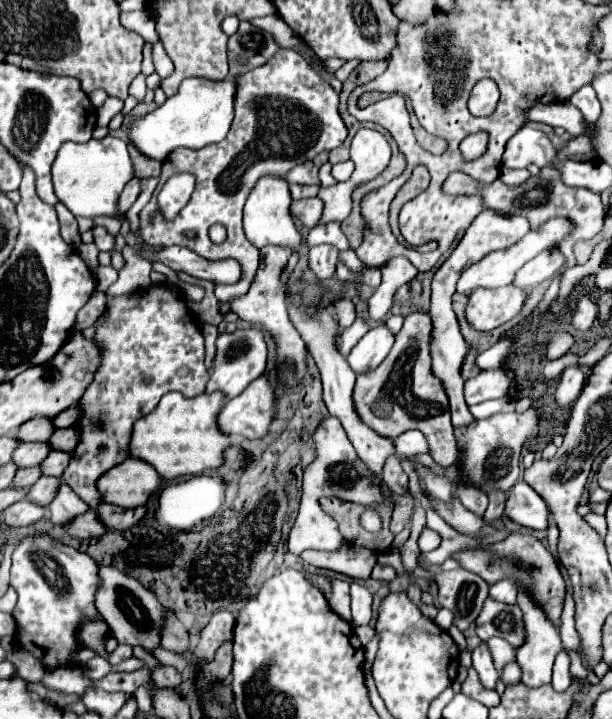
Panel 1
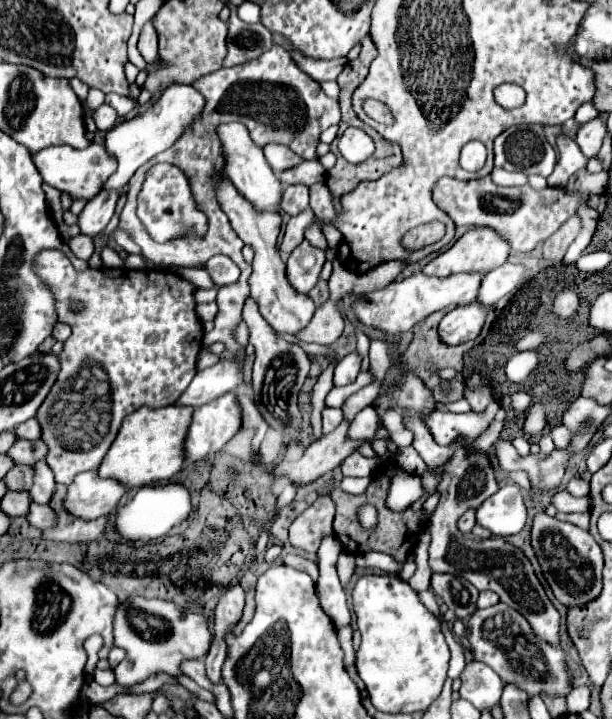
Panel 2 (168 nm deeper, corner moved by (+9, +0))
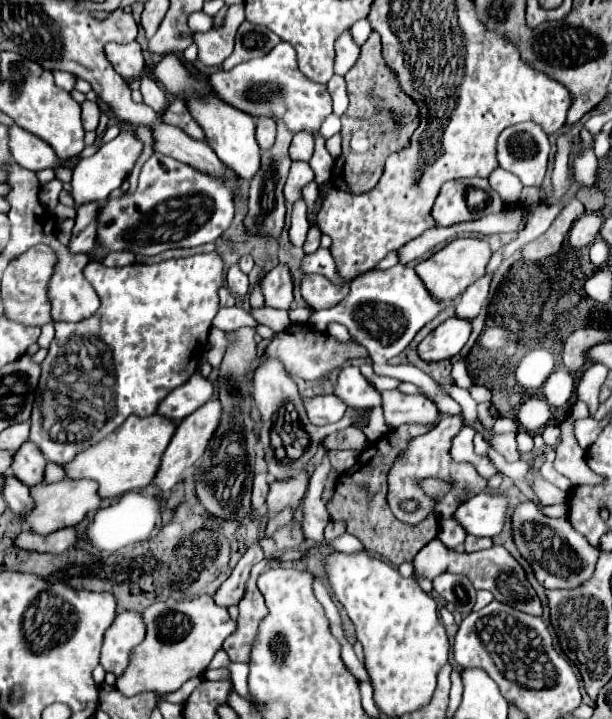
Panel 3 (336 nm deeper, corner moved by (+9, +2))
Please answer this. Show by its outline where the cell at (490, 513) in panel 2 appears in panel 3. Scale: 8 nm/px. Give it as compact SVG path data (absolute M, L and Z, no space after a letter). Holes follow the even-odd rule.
M481 492L465 500L453 514L459 526L471 536L489 536L499 534L507 522L507 500L505 496Z

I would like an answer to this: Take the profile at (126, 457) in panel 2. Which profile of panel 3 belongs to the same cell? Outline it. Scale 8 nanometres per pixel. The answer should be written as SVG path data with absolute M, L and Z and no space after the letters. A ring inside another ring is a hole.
M129 416L113 434L103 438L99 444L89 446L87 450L79 452L71 462L63 466L65 478L91 478L99 484L99 496L103 500L107 498L119 498L129 490L141 490L151 484L163 450L167 448L171 436L175 432L175 422L163 418L163 416Z

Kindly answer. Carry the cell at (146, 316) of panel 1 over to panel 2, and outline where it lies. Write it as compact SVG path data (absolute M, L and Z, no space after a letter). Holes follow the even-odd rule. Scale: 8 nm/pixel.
M43 250L43 254L39 254L37 258L37 274L51 286L57 302L59 302L59 322L65 322L71 326L71 336L67 338L65 342L65 348L63 352L59 354L61 358L61 372L59 372L59 382L55 382L51 394L45 398L43 406L39 408L39 414L37 414L37 420L43 428L43 440L47 442L49 446L49 454L47 454L47 464L49 468L53 470L55 474L55 480L59 484L65 484L69 486L73 482L73 478L83 472L83 470L95 470L101 466L107 450L111 448L117 432L119 432L119 426L123 422L123 418L135 410L139 410L141 406L151 406L155 402L155 408L163 408L163 406L169 406L169 404L175 404L179 400L179 396L187 390L187 386L191 384L191 380L195 378L197 370L195 370L195 358L201 350L201 338L203 338L203 326L201 326L201 320L197 318L195 314L195 298L193 298L193 292L195 292L195 286L191 282L187 282L185 278L169 272L169 270L155 270L155 268L145 268L145 270L129 270L129 268L99 268L99 270L93 270L93 268L87 268L85 272L75 272L75 268L71 266L69 258L61 252L61 250ZM75 304L81 304L83 308L81 310L75 310Z

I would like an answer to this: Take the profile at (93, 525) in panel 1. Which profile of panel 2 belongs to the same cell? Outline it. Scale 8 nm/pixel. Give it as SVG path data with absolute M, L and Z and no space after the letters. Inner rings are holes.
M31 504L31 512L27 516L27 520L31 522L31 526L39 528L39 530L49 530L57 526L57 514L51 506L39 506L39 504Z

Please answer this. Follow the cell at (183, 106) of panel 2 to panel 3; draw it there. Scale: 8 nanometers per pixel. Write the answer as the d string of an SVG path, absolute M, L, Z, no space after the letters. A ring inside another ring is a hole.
M123 130L115 140L103 144L93 156L83 158L75 164L73 168L73 178L71 178L71 198L75 200L75 206L87 204L87 202L105 202L109 194L123 184L127 174L131 172L143 144L137 140L133 130Z

